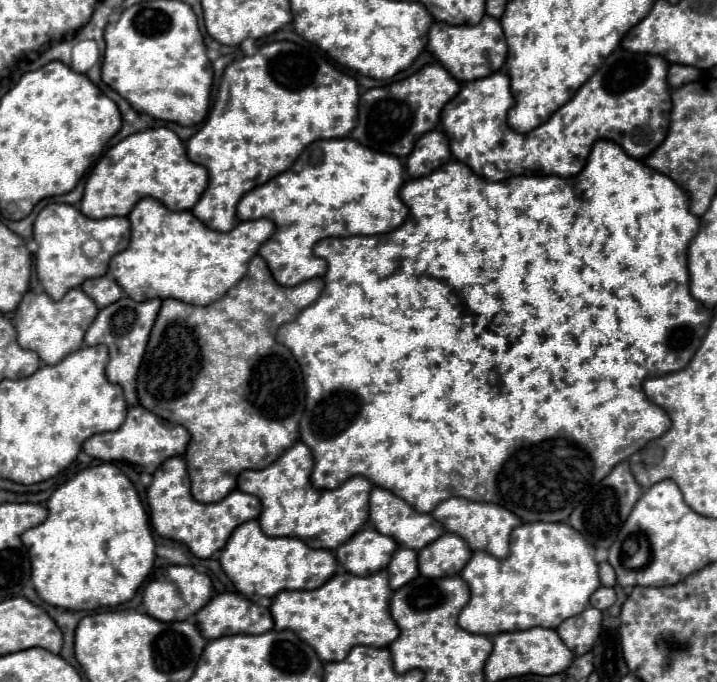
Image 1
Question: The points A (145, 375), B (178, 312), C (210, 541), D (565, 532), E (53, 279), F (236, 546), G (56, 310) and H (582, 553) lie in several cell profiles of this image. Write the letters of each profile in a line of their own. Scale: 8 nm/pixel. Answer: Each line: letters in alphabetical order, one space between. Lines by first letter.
A B
C
D H
E
F
G

